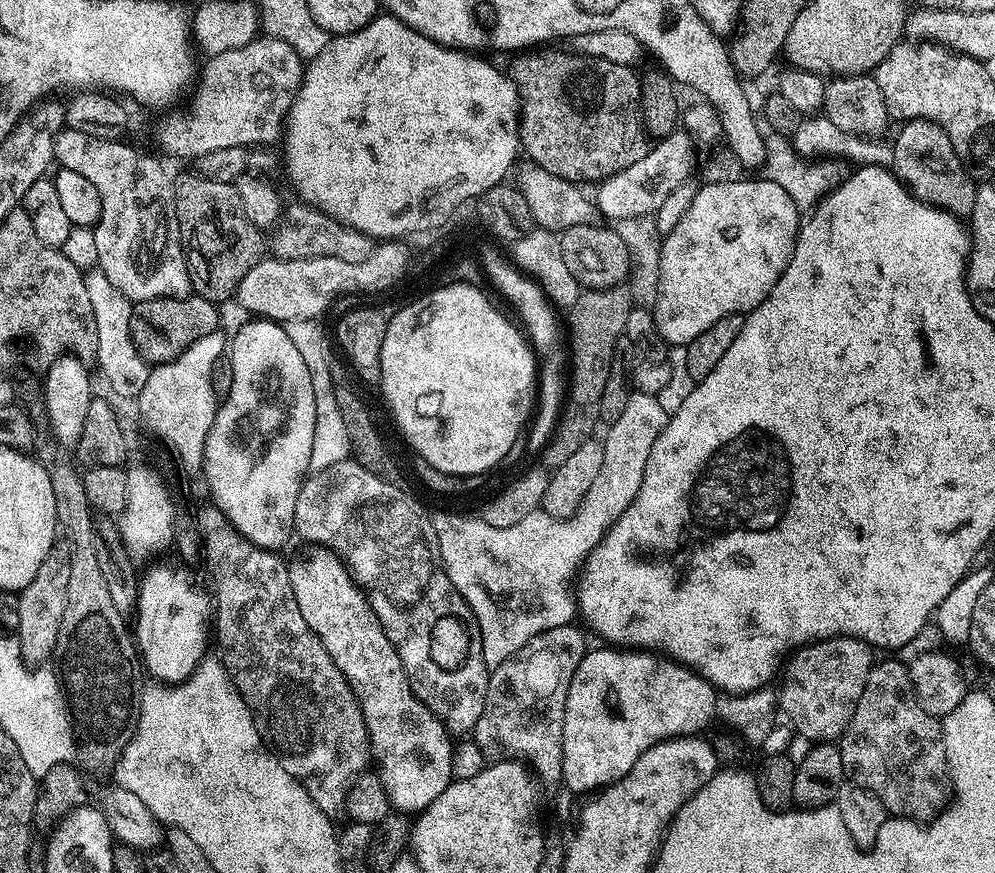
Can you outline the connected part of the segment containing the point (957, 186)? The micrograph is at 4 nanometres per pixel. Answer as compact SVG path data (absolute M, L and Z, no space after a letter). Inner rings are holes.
M905 120L899 128L896 141L892 140L890 144L893 150L893 164L890 168L900 183L924 204L940 208L951 216L971 217L978 184L972 181L968 173L971 171L958 158L954 142L950 142L946 130L929 120Z

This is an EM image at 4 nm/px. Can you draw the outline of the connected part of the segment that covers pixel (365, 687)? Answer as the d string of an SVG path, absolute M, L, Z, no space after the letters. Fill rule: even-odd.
M308 544L304 546L304 549L297 554L296 557L291 557L288 560L288 573L290 574L290 582L294 586L296 591L296 597L298 598L298 606L305 612L304 617L306 622L316 633L318 638L326 646L326 650L330 654L330 658L334 658L334 662L338 666L338 670L342 670L342 674L346 678L346 682L350 682L350 686L354 690L354 694L358 698L360 703L360 709L364 715L364 721L366 722L366 730L368 731L368 743L370 745L370 756L374 761L375 771L378 773L382 786L386 790L388 795L388 803L397 813L400 814L419 814L424 811L425 808L430 806L432 802L446 788L452 783L452 746L454 743L453 737L444 728L443 722L436 717L436 715L424 705L414 694L414 690L410 686L408 681L408 675L406 670L402 666L402 662L398 658L398 650L394 650L394 646L390 642L390 638L386 634L386 630L382 626L382 622L378 622L378 618L374 614L374 610L370 606L370 602L364 597L364 591L355 584L352 580L352 576L348 573L348 567L342 563L340 556L334 554L329 548L323 548L321 544Z

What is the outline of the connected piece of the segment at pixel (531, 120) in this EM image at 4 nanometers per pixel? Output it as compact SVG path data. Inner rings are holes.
M556 46L528 50L513 60L510 75L520 95L520 146L531 163L584 186L587 180L610 179L648 153L650 140L640 116L640 76L633 69L602 58L559 52Z

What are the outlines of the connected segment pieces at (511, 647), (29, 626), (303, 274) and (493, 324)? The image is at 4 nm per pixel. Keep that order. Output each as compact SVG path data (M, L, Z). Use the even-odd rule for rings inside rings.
M637 391L629 395L626 410L622 410L622 415L613 424L607 425L608 433L602 436L602 470L598 478L594 478L590 499L567 519L556 519L543 510L537 510L526 514L522 522L514 522L514 526L499 528L459 511L444 510L441 511L441 516L435 517L436 533L440 539L440 561L444 563L450 582L464 595L480 623L484 635L484 661L488 663L489 669L506 662L538 634L554 630L554 626L571 624L577 619L578 609L572 585L574 577L584 559L592 552L592 547L603 538L608 527L622 515L626 506L634 502L638 486L642 486L642 478L646 474L646 458L650 458L650 446L654 446L658 434L662 434L667 426L669 415L659 404L657 397Z
M67 543L53 544L50 554L42 558L34 582L20 589L18 626L14 633L20 642L20 657L29 666L44 666L53 659L62 626L62 610L66 610L66 586L70 582L70 550Z
M390 244L378 250L368 262L342 262L342 258L306 258L277 260L265 258L257 262L236 287L235 303L240 303L253 317L277 322L315 321L339 296L347 292L359 294L363 288L379 288L398 280L406 267L406 250Z
M459 287L458 290L448 288L447 291L437 292L436 296L431 296L423 303L416 304L408 312L399 312L396 319L392 321L392 326L386 329L386 338L383 339L381 352L381 368L385 373L385 387L390 397L394 398L397 407L397 415L402 417L405 431L412 436L413 441L425 454L428 455L432 463L446 466L453 472L475 472L482 466L496 462L499 455L506 454L508 444L516 436L516 428L522 422L530 420L534 412L534 405L537 403L537 357L534 355L525 333L514 334L495 313L497 305L490 302L487 295L478 296L479 287L471 288Z

